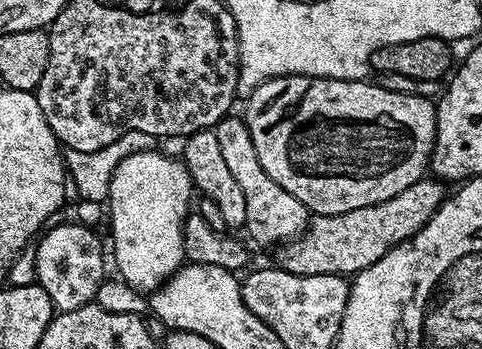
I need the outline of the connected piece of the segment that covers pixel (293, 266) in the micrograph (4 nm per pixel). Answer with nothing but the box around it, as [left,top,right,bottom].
[277,179,448,275]

